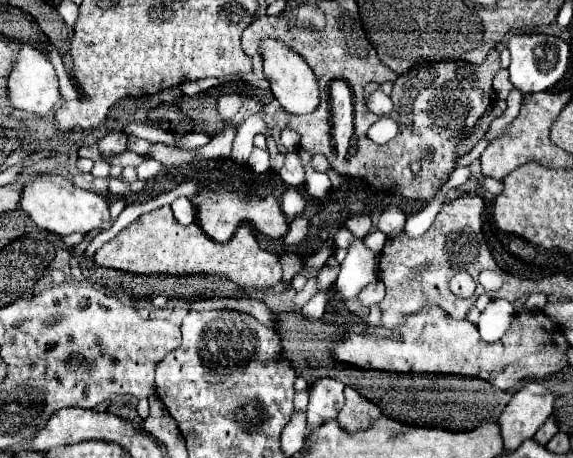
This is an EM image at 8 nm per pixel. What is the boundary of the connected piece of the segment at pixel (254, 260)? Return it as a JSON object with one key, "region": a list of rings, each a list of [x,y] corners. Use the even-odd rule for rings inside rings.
{"region":[[[168,205],[144,213],[130,227],[122,229],[112,241],[104,243],[96,251],[94,261],[100,267],[122,269],[138,275],[222,275],[244,287],[272,287],[282,279],[278,257],[258,245],[248,225],[242,225],[228,243],[218,243],[206,237],[198,223],[188,227],[180,225]]]}

